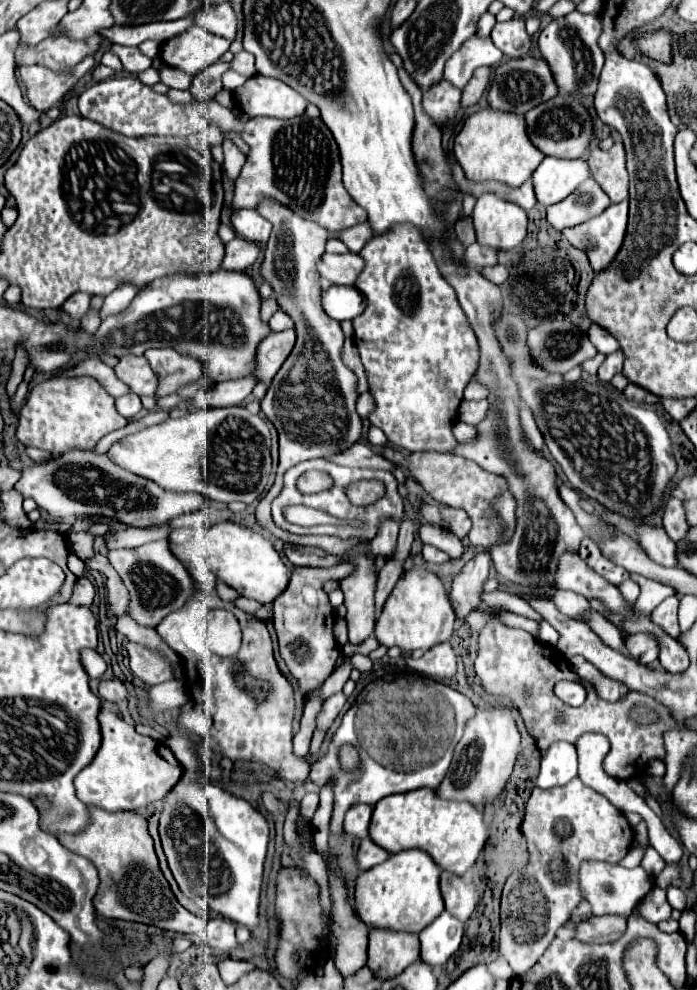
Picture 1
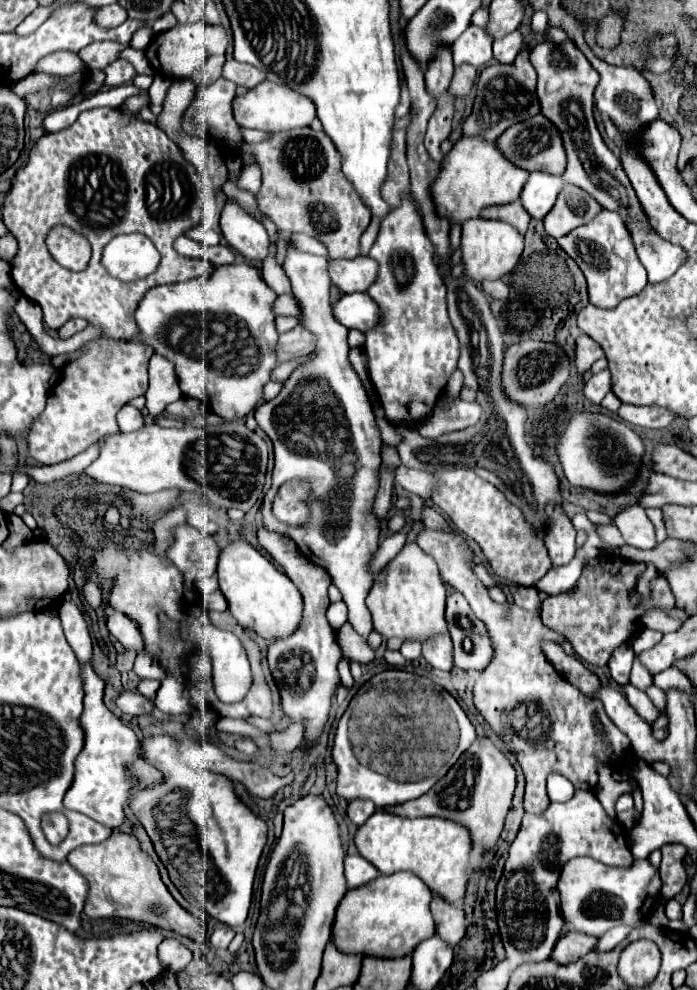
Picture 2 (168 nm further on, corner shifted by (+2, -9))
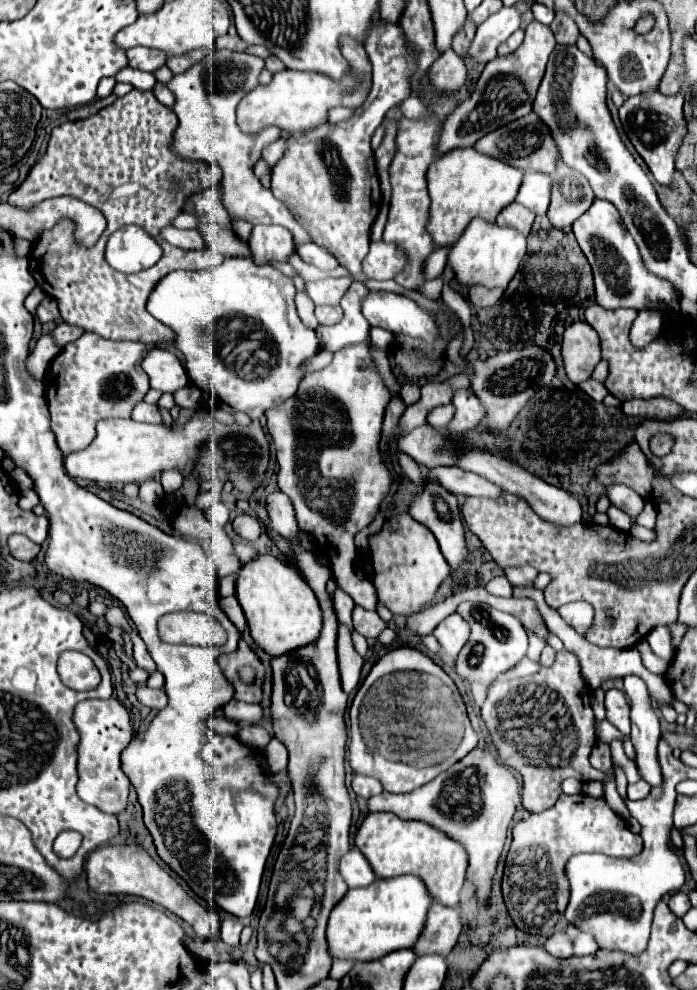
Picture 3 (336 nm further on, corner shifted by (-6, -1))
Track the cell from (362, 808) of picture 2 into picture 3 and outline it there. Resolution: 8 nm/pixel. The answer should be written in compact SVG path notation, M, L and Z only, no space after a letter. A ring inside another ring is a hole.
M353 776L351 788L359 798L365 798L365 800L369 800L371 796L377 796L379 792L383 792L383 786L379 784L379 780L369 778L369 776Z

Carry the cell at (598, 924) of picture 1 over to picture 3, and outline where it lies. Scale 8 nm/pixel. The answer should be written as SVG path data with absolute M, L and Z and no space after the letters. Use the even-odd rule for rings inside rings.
M555 932L545 942L545 950L555 958L569 958L573 954L573 938L567 932Z

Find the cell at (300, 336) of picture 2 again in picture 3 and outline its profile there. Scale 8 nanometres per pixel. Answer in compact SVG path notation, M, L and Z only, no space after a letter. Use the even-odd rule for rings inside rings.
M317 306L315 316L319 320L319 326L331 326L343 318L343 310L339 306Z

